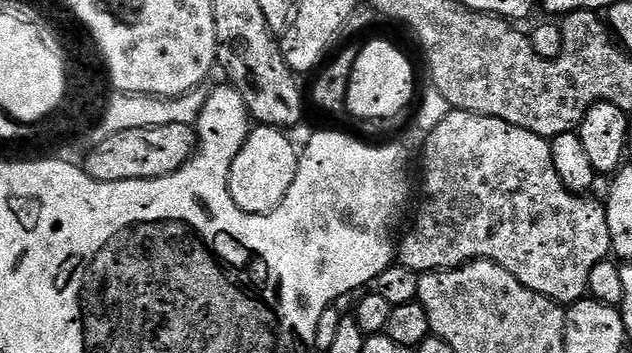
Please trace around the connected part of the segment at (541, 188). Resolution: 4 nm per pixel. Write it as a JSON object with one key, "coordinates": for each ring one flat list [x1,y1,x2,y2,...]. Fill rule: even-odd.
{"coordinates":[[451,109,450,114,444,116,444,120,440,120,440,124,436,124,436,128,429,131,425,138,426,147,422,150,422,203,418,206,418,215,415,216,410,231,403,236,402,242,400,238,397,243,396,258,401,265,419,272,429,272,451,270,453,266,465,266,468,262,479,260,495,262,500,264,500,268,512,272,512,276,516,276,520,284,524,284,524,288,532,288,532,292,540,292,540,296,548,296,556,303,569,304,587,297,592,270,601,262,607,261,612,254,605,205,599,199,597,202,596,199,590,198,594,196,575,194,562,183,556,172,556,164,552,164,552,152,547,139,536,136,536,132,516,128,516,124,508,124,499,118,455,109]]}

